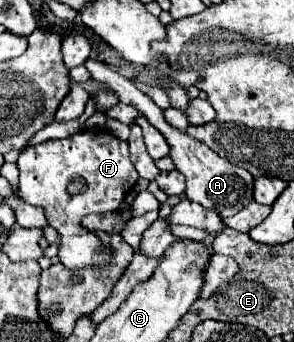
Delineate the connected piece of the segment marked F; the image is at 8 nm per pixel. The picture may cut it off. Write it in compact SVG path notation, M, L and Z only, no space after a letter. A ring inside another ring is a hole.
M107 129L79 131L67 139L29 145L27 149L21 151L17 167L19 167L19 197L25 203L43 207L47 223L61 235L57 253L59 261L69 269L83 269L89 265L103 267L103 263L109 261L111 251L97 253L97 249L101 247L101 239L85 231L81 219L89 213L117 211L123 197L137 183L139 175L129 159L127 141L111 135ZM75 179L83 181L83 189L71 195L67 187Z

